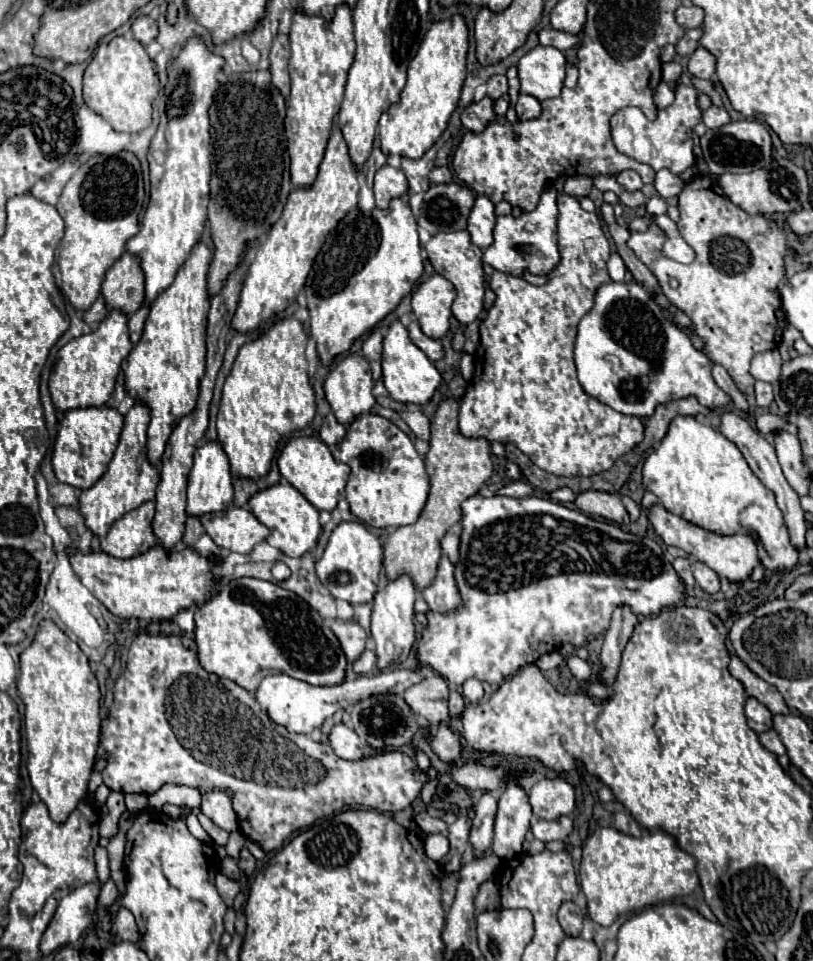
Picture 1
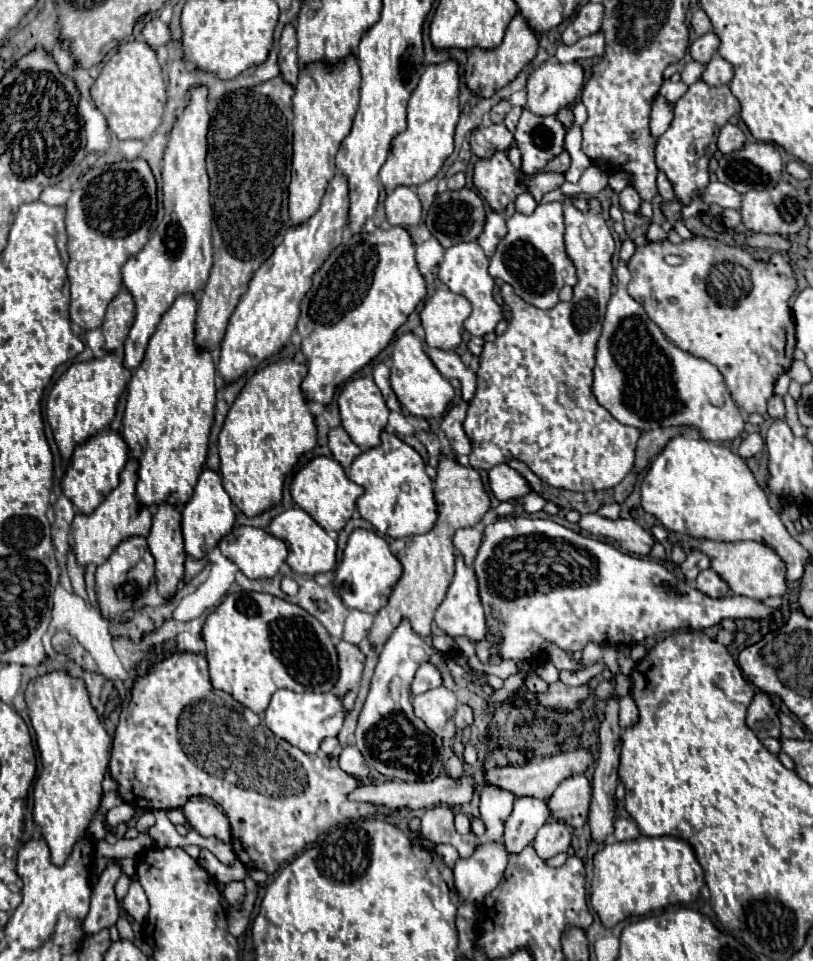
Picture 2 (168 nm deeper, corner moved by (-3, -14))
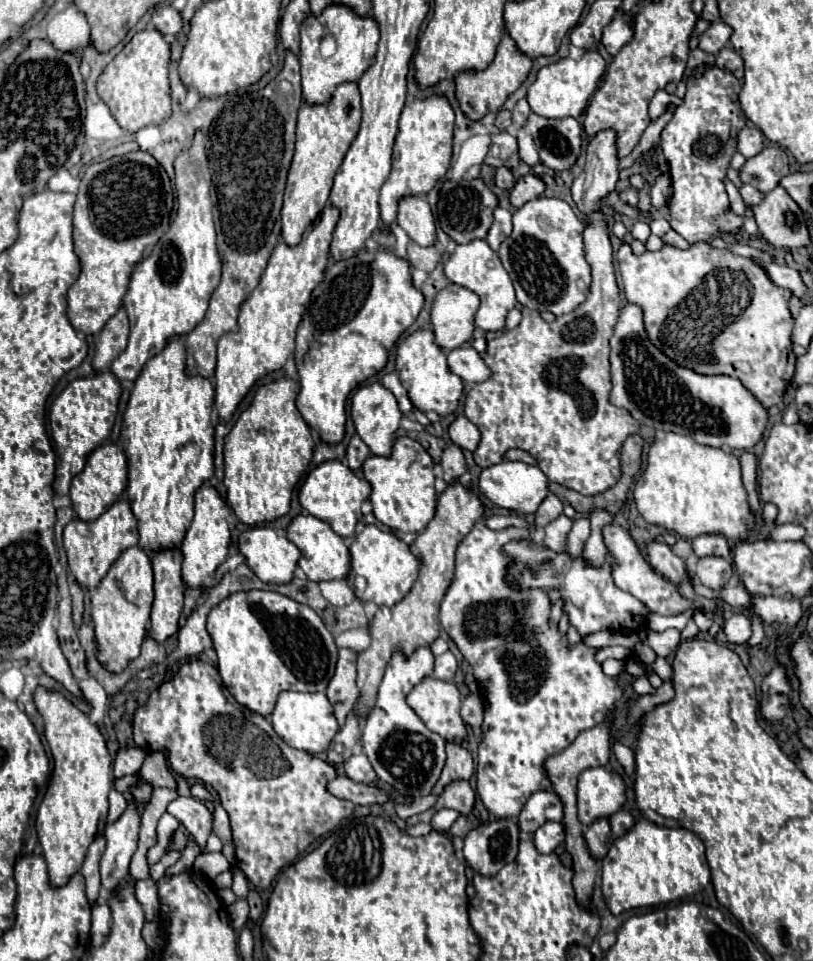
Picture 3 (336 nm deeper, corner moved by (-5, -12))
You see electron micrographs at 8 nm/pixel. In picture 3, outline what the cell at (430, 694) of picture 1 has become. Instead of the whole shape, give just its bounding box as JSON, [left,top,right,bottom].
[407,676,467,742]

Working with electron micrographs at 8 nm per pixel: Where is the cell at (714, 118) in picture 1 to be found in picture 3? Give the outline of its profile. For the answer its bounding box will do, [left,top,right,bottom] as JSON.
[737,128,763,158]

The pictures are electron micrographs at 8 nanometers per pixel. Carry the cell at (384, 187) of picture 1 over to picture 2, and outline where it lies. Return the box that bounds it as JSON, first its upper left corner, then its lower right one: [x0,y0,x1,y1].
[385,186,423,228]

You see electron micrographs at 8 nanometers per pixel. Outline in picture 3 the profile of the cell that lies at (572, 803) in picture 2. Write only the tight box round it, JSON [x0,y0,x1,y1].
[579,768,625,828]

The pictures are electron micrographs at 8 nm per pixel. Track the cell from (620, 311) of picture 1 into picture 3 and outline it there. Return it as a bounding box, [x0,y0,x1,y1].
[611,304,767,450]

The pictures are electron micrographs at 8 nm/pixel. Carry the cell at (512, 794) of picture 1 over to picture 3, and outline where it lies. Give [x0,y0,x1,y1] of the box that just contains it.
[519,790,563,834]

